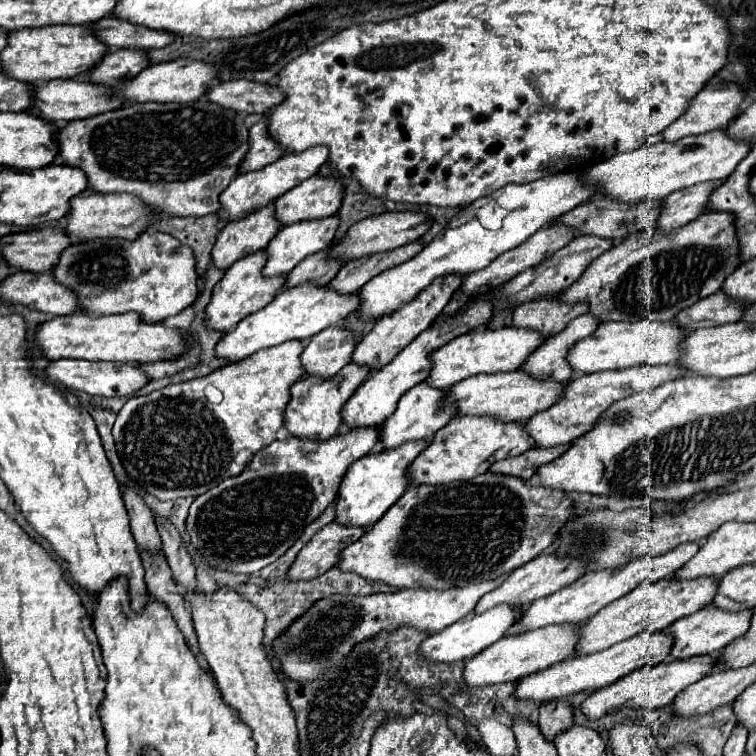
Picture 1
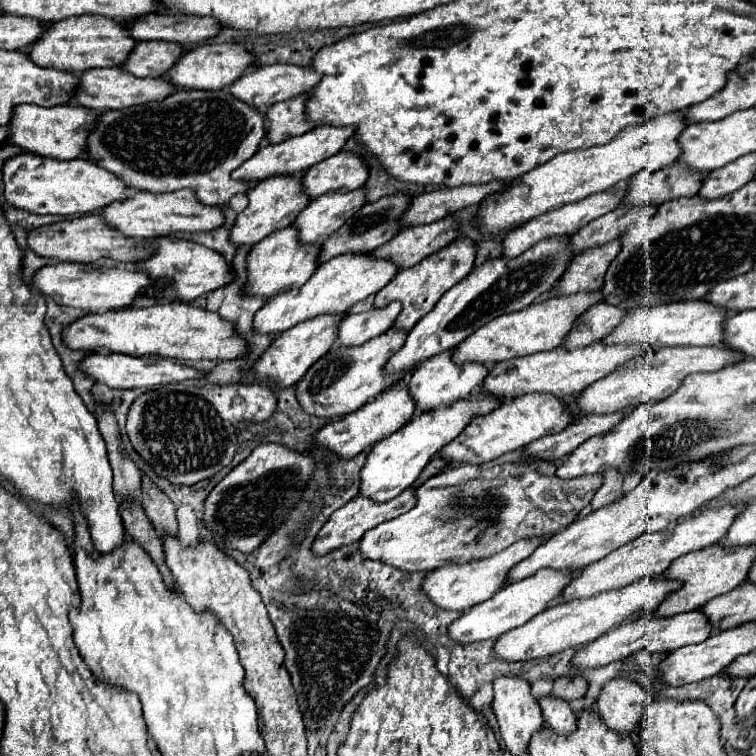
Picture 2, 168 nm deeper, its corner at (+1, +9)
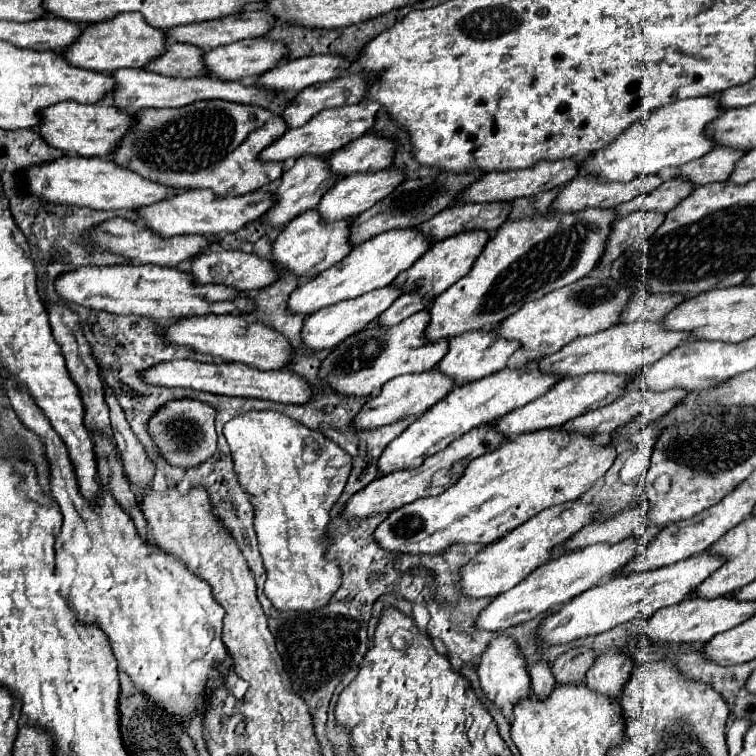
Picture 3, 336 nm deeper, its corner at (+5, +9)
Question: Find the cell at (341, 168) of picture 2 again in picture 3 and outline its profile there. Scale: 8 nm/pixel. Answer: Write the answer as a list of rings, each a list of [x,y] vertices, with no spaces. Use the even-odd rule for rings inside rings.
[[[365,134],[351,144],[343,146],[339,152],[327,156],[327,164],[331,174],[337,178],[351,176],[351,174],[369,174],[379,172],[391,166],[395,152],[395,144],[379,138],[375,134]]]

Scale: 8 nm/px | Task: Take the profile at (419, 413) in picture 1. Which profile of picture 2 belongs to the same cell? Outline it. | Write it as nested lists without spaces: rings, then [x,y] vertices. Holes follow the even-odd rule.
[[[447,350],[445,354],[437,354],[435,358],[429,358],[419,364],[419,368],[413,372],[409,380],[409,390],[417,402],[417,408],[427,412],[437,406],[447,406],[447,404],[453,404],[455,400],[467,398],[467,394],[481,388],[487,374],[489,374],[489,368],[485,364],[475,364],[475,362],[455,364],[453,350]]]

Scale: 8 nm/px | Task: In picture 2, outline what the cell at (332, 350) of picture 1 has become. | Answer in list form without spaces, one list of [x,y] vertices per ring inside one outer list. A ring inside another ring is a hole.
[[[389,302],[385,308],[371,308],[361,314],[349,314],[339,326],[337,344],[357,346],[387,332],[401,314],[401,302]]]

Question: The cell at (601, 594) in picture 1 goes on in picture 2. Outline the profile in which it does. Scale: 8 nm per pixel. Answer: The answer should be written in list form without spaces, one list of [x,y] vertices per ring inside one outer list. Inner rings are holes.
[[[735,504],[735,506],[715,506],[713,510],[711,510],[711,508],[705,508],[705,510],[697,512],[697,514],[691,514],[691,518],[679,520],[675,526],[671,526],[671,528],[667,528],[667,530],[653,532],[653,534],[641,534],[641,536],[637,536],[633,542],[629,542],[629,544],[625,544],[625,546],[617,548],[615,552],[607,554],[605,558],[597,560],[595,564],[589,564],[587,568],[583,568],[583,570],[581,570],[581,572],[579,572],[579,574],[571,580],[571,584],[565,588],[563,598],[565,598],[565,600],[585,598],[585,596],[593,596],[593,594],[599,594],[599,592],[607,592],[607,590],[623,588],[623,586],[627,586],[627,584],[631,584],[631,582],[641,580],[643,576],[661,576],[661,574],[663,574],[663,572],[671,566],[671,562],[673,562],[673,560],[677,560],[679,556],[685,556],[685,554],[689,554],[689,552],[695,552],[695,550],[707,548],[707,546],[711,546],[711,544],[717,544],[717,542],[723,538],[723,534],[727,534],[727,530],[729,530],[731,522],[737,518],[737,514],[739,514],[739,512],[743,512],[745,508],[747,508],[747,504]]]

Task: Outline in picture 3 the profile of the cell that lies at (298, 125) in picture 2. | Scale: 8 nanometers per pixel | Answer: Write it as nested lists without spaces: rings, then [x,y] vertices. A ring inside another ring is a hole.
[[[349,73],[349,76],[343,76],[343,78],[307,86],[299,94],[295,94],[295,98],[289,102],[289,106],[285,106],[283,120],[287,120],[289,128],[299,128],[299,126],[305,126],[321,110],[357,104],[365,94],[363,82],[371,80],[371,78],[375,78],[375,76]]]

